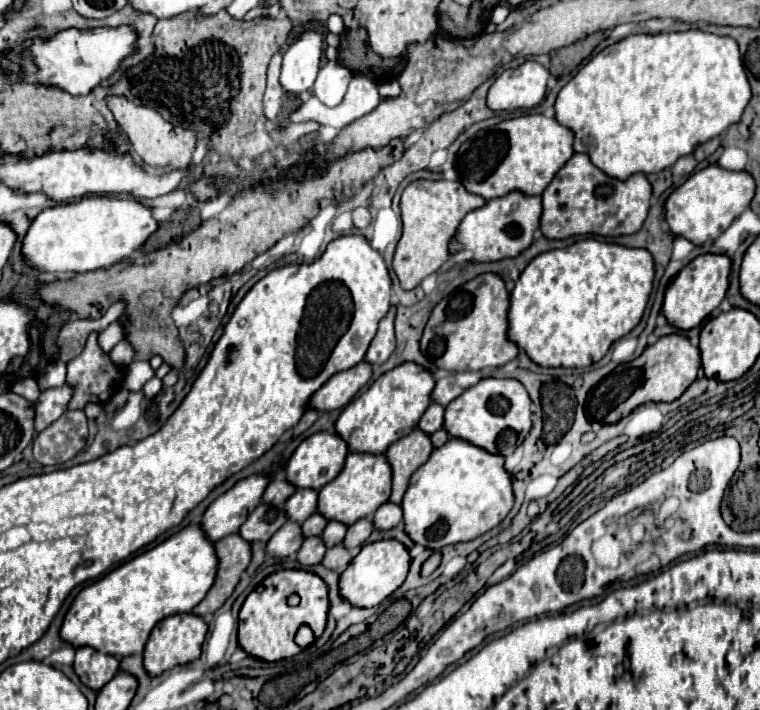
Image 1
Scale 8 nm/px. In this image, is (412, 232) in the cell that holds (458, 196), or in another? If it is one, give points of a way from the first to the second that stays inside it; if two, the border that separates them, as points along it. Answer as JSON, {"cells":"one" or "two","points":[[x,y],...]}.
{"cells":"one","points":[[438,216]]}

